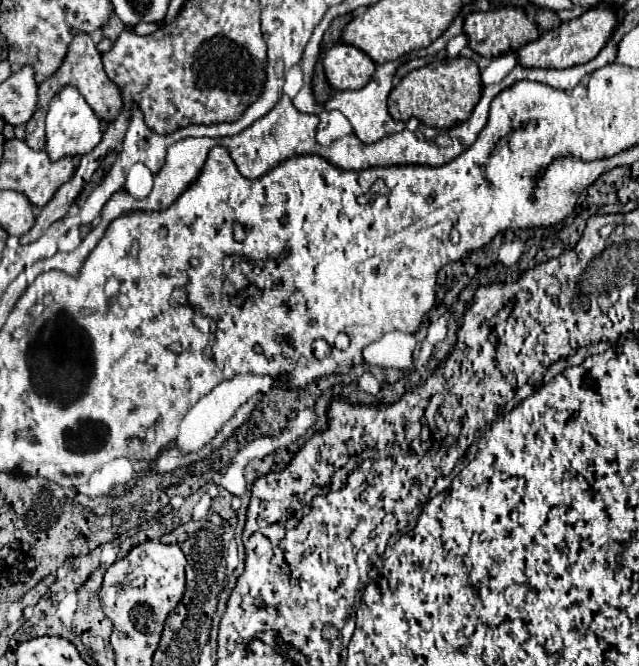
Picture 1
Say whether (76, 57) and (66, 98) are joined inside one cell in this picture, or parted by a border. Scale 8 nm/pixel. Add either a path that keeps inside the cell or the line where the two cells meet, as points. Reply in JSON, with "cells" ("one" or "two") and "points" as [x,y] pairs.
{"cells":"two","points":[[46,132],[46,116],[51,99],[61,89],[68,86],[79,90],[79,93],[85,98],[91,109],[95,110],[100,119]]}

